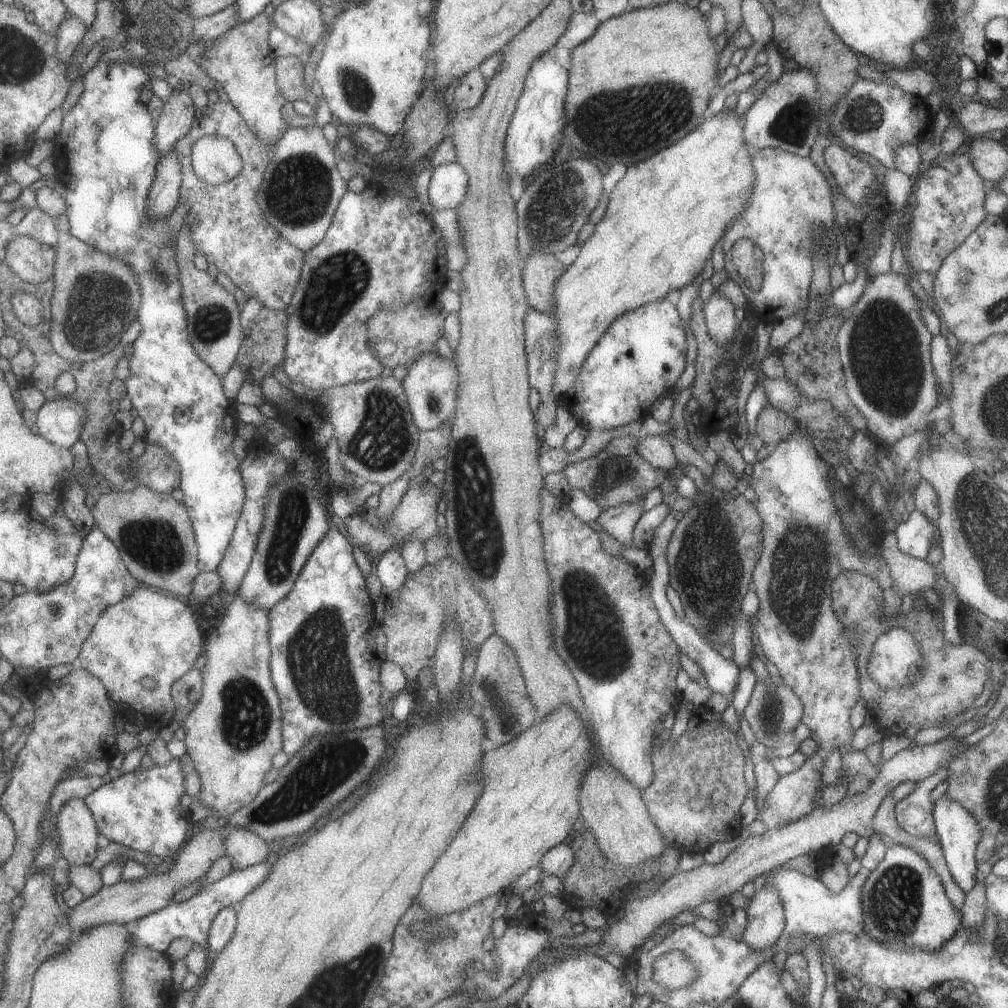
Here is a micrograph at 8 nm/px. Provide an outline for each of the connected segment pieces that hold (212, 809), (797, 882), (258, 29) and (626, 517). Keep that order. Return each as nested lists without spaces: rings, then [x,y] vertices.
[[[237,594],[225,612],[221,624],[213,631],[213,634],[209,635],[206,641],[207,643],[205,644],[204,655],[207,658],[207,663],[205,664],[205,668],[201,673],[203,676],[202,696],[199,702],[195,704],[193,710],[191,710],[191,713],[187,716],[185,722],[183,722],[182,739],[185,741],[187,752],[192,756],[195,768],[200,774],[202,780],[199,798],[209,809],[210,816],[214,816],[215,818],[226,818],[229,820],[231,815],[237,813],[238,810],[241,810],[244,806],[250,805],[251,802],[258,797],[260,790],[266,785],[263,784],[263,780],[265,780],[265,774],[274,768],[273,758],[275,758],[275,754],[277,754],[277,752],[281,752],[281,750],[284,751],[282,698],[279,696],[278,690],[275,688],[274,680],[272,678],[270,628],[271,619],[269,611],[252,607]]]
[[[776,867],[768,874],[763,884],[771,887],[778,894],[784,912],[785,928],[777,939],[772,960],[779,970],[783,969],[783,962],[786,958],[786,943],[793,935],[803,933],[819,938],[824,934],[841,931],[854,935],[862,932],[863,915],[860,888],[866,879],[866,874],[865,870],[859,870],[852,878],[849,878],[839,894],[831,893],[821,883],[817,875],[810,877],[793,869],[781,867]]]
[[[270,10],[260,12],[254,19],[239,23],[229,32],[209,42],[209,48],[204,57],[197,62],[202,70],[213,80],[220,82],[229,100],[238,108],[245,120],[252,126],[265,142],[279,142],[279,139],[287,132],[289,126],[281,114],[283,104],[288,100],[278,85],[277,61],[271,44],[269,44],[269,32],[275,28],[275,22],[271,17]]]
[[[643,500],[639,503],[623,503],[607,507],[601,511],[592,526],[605,531],[621,546],[636,547],[632,532],[639,518],[642,502]]]

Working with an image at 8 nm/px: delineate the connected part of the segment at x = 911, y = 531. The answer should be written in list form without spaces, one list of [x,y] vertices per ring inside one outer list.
[[[911,509],[907,520],[900,522],[894,530],[897,546],[901,552],[924,559],[936,526],[920,511]]]

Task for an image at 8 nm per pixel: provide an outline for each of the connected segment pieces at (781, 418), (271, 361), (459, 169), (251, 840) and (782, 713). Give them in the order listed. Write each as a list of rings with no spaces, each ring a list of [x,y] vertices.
[[[766,403],[757,414],[755,426],[756,436],[761,439],[763,446],[773,447],[794,429],[795,424],[782,410]]]
[[[256,298],[248,299],[242,310],[242,323],[246,330],[246,339],[240,350],[238,360],[246,374],[246,380],[253,384],[259,383],[265,376],[273,372],[275,366],[283,367],[288,343],[288,318],[286,311],[267,308]]]
[[[457,161],[434,168],[428,192],[438,209],[460,210],[469,189],[469,173]]]
[[[240,827],[228,831],[226,847],[228,857],[235,860],[236,866],[241,869],[272,860],[270,844],[259,835]]]
[[[768,674],[765,680],[756,680],[751,696],[745,705],[742,714],[749,723],[755,741],[760,742],[770,751],[786,743],[789,734],[800,723],[803,716],[801,701],[795,693],[784,683],[782,677]]]

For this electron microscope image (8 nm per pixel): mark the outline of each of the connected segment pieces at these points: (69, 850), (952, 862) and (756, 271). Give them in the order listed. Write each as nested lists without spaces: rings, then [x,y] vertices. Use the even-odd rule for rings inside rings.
[[[83,799],[65,802],[57,815],[59,854],[71,865],[87,866],[99,854],[99,829],[93,811]]]
[[[945,792],[932,804],[932,817],[936,830],[936,838],[941,845],[943,856],[955,884],[964,892],[969,892],[975,886],[976,877],[976,846],[981,838],[982,830],[974,820],[972,814],[965,810],[958,802],[948,797]]]
[[[739,239],[732,244],[730,255],[743,284],[758,291],[762,283],[762,250],[749,239]]]

